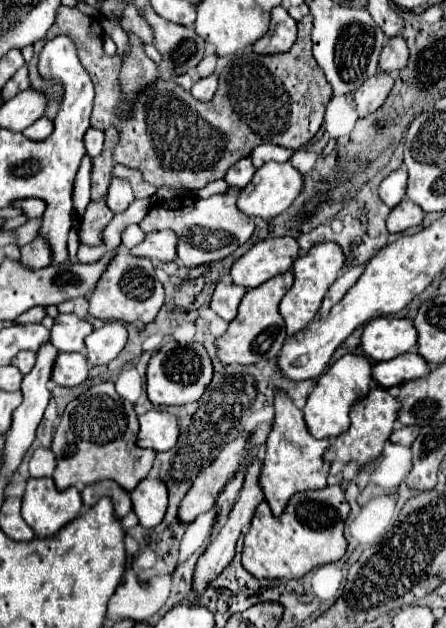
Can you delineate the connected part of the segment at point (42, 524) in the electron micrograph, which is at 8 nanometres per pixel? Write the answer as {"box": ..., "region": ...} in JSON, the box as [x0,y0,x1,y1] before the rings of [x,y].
{"box":[21,478,83,538],"region":[[[29,478],[21,514],[37,538],[51,538],[73,522],[81,508],[83,502],[77,488],[59,492],[53,478]]]}

